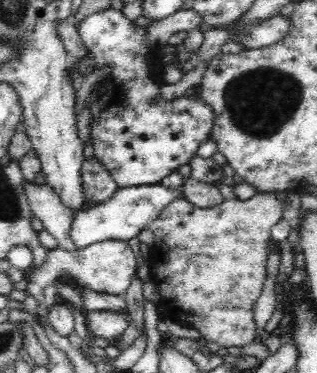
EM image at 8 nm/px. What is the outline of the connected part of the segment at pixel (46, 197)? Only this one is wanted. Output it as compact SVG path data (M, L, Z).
M46 180L42 184L25 182L24 191L31 216L42 222L43 229L55 238L57 246L73 252L75 245L69 237L69 232L75 215L83 210L83 207L69 208L65 206L59 195L46 184Z

